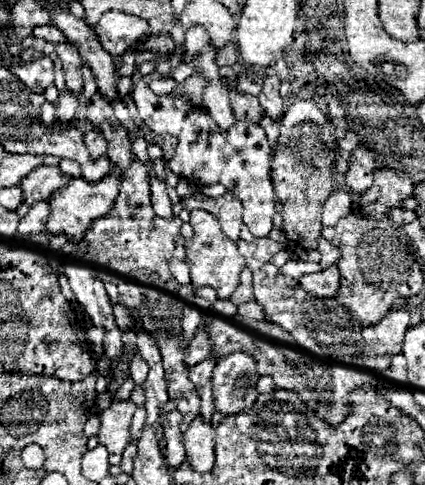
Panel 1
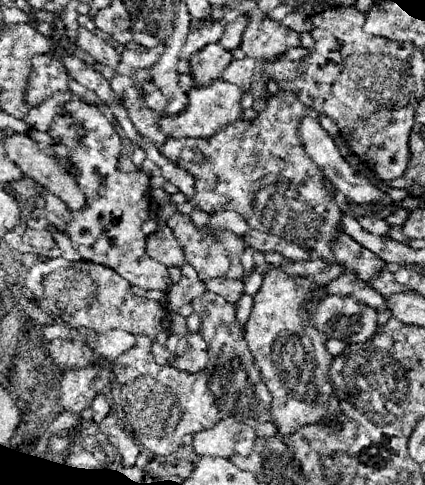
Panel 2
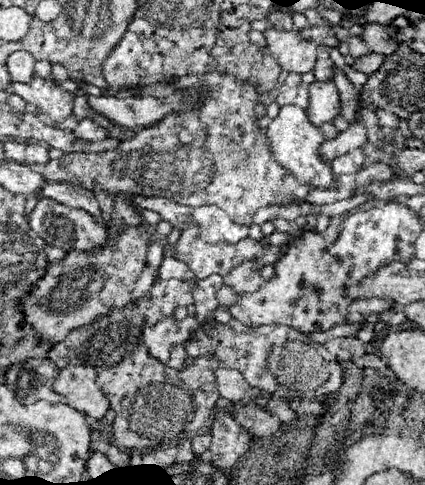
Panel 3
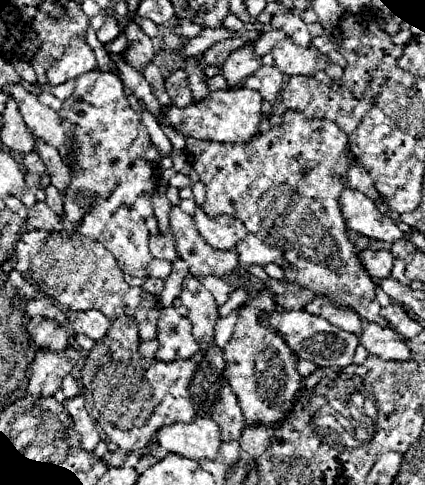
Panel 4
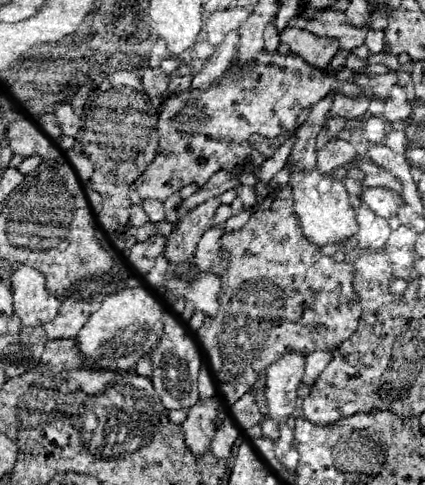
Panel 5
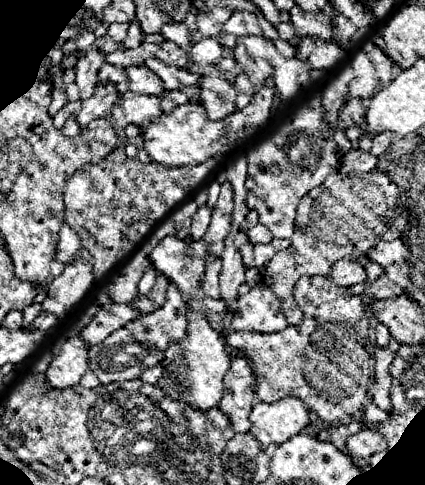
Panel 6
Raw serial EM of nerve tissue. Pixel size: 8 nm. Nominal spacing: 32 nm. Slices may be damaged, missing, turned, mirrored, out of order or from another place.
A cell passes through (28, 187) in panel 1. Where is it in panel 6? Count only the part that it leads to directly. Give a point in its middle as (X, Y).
(141, 81)

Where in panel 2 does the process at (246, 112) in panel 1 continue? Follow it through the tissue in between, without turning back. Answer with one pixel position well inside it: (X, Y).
(58, 214)

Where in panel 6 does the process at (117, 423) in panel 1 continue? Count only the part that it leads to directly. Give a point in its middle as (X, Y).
(13, 347)

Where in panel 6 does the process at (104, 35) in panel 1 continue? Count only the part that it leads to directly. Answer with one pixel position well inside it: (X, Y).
(319, 54)

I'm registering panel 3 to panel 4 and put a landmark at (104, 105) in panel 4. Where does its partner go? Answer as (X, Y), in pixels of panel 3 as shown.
(386, 229)

